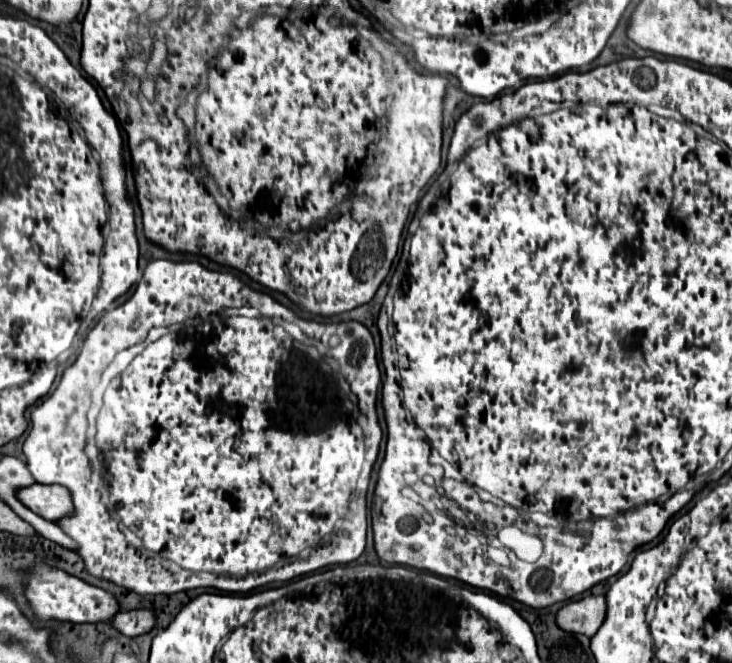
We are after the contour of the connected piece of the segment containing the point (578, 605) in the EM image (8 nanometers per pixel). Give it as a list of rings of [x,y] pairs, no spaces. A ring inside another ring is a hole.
[[[603,595],[583,597],[563,605],[557,613],[557,625],[569,633],[583,633],[593,637],[603,625],[607,613],[607,601]]]

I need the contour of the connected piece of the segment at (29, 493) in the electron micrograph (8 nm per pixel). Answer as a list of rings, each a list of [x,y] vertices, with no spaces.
[[[35,483],[31,487],[19,489],[17,497],[33,513],[37,513],[43,519],[49,519],[53,523],[57,523],[63,517],[69,517],[75,511],[73,503],[71,503],[71,493],[63,485]]]

